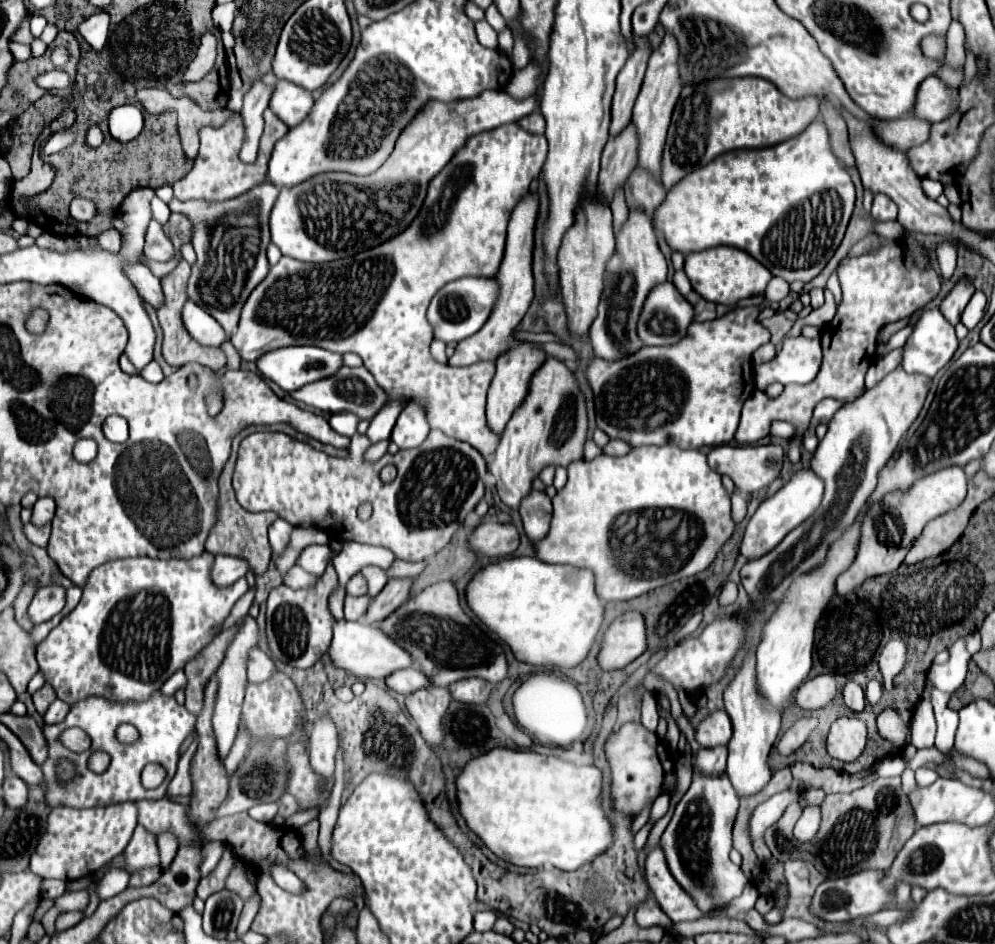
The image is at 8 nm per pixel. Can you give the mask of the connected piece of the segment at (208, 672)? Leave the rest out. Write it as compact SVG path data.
M236 626L222 630L222 634L218 634L214 638L214 642L210 646L206 646L194 660L190 660L190 664L186 664L184 672L188 678L188 688L186 688L186 708L198 716L202 706L204 706L204 688L208 684L208 680L214 676L216 668L222 662L222 656L226 652L226 644L230 640L230 636L234 636Z

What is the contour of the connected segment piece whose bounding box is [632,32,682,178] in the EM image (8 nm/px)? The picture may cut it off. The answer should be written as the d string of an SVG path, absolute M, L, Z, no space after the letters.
M666 32L660 46L652 52L650 60L648 60L648 70L642 82L642 90L638 94L638 104L634 104L634 114L632 114L632 122L638 128L638 136L640 136L640 160L638 164L646 170L650 170L656 178L660 178L660 158L662 158L662 148L664 148L664 140L666 140L666 132L670 126L670 116L674 110L674 104L680 96L682 90L682 80L680 80L680 72L678 72L678 40L674 38L674 34Z

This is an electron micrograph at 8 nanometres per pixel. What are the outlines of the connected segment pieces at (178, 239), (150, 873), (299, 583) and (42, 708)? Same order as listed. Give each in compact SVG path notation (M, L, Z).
M172 214L170 220L164 224L164 228L166 228L166 234L168 234L168 238L172 240L176 252L180 250L182 244L190 242L190 222L188 222L184 216Z
M150 866L150 868L140 868L132 874L130 878L130 886L146 886L152 884L154 880L158 880L158 876L162 874L160 866Z
M292 566L282 578L282 582L290 588L306 588L306 586L314 584L314 580L316 580L316 576L310 576L308 572L302 572L302 568L298 568L298 566Z
M44 684L44 686L32 696L32 700L34 700L34 706L36 706L38 714L44 716L44 712L48 710L48 706L56 700L56 692L54 692L52 688L48 688L48 684Z

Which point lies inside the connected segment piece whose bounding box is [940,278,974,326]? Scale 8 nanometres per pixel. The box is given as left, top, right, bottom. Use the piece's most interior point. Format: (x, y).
(956, 300)

